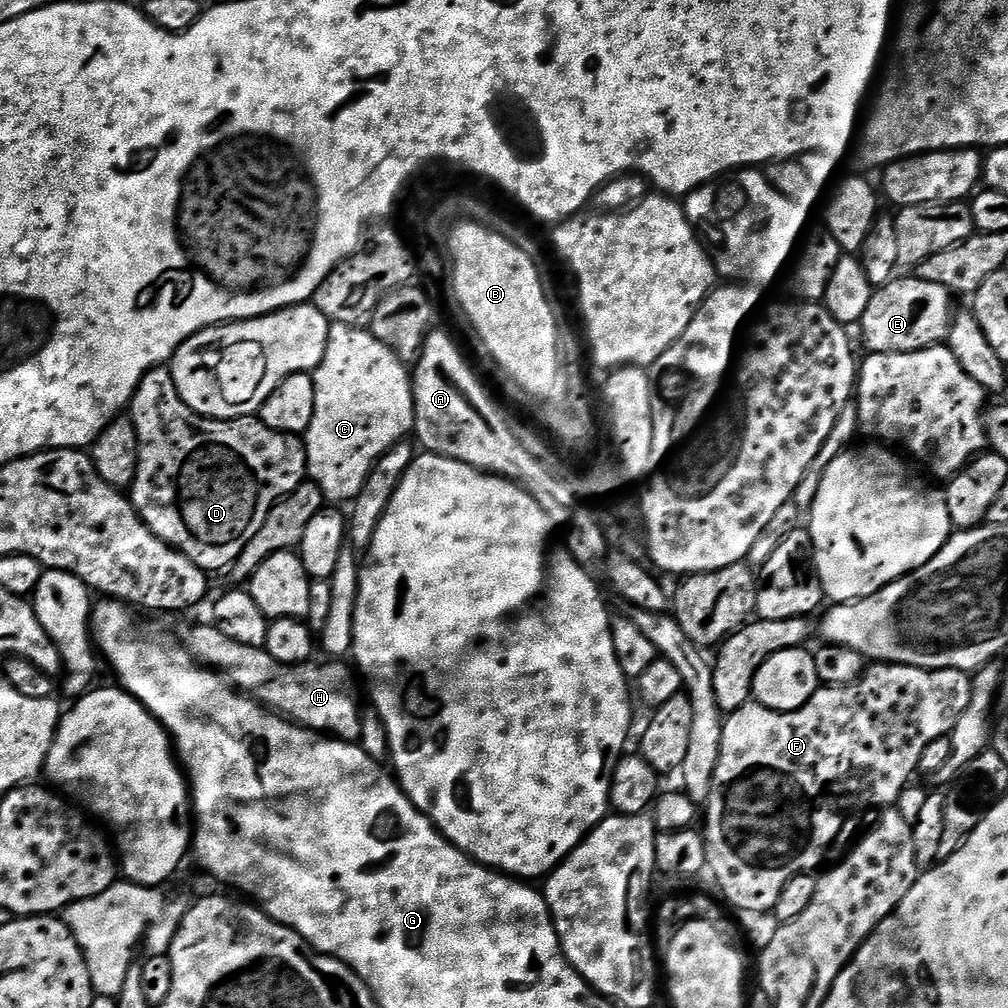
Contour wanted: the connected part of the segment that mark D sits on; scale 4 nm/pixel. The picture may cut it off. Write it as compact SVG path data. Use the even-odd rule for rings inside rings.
M164 366L152 368L142 378L138 390L132 396L130 419L138 430L138 446L140 447L138 470L130 489L130 499L136 507L136 513L142 518L142 522L146 526L150 526L154 535L162 538L162 542L178 549L186 558L190 558L190 562L194 562L194 566L198 566L203 572L209 574L220 572L223 568L224 571L231 569L238 558L238 554L242 554L242 550L246 550L246 542L250 542L254 538L254 534L258 534L258 530L262 530L262 522L266 522L266 514L270 514L272 507L283 496L289 496L298 485L305 483L308 475L306 450L303 439L299 435L270 430L270 426L266 426L256 416L243 416L237 420L211 420L194 410L190 410L190 406L186 406L186 402L182 402L182 398L178 394L178 386L174 386L171 371Z

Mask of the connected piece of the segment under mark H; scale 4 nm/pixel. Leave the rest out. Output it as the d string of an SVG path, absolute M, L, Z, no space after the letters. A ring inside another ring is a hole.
M196 624L182 636L184 646L201 665L223 674L239 691L301 728L310 728L345 742L359 741L362 711L356 697L356 684L352 681L353 669L348 669L347 663L283 664L270 658L265 648L242 646L242 642L226 638L220 628L208 624Z

